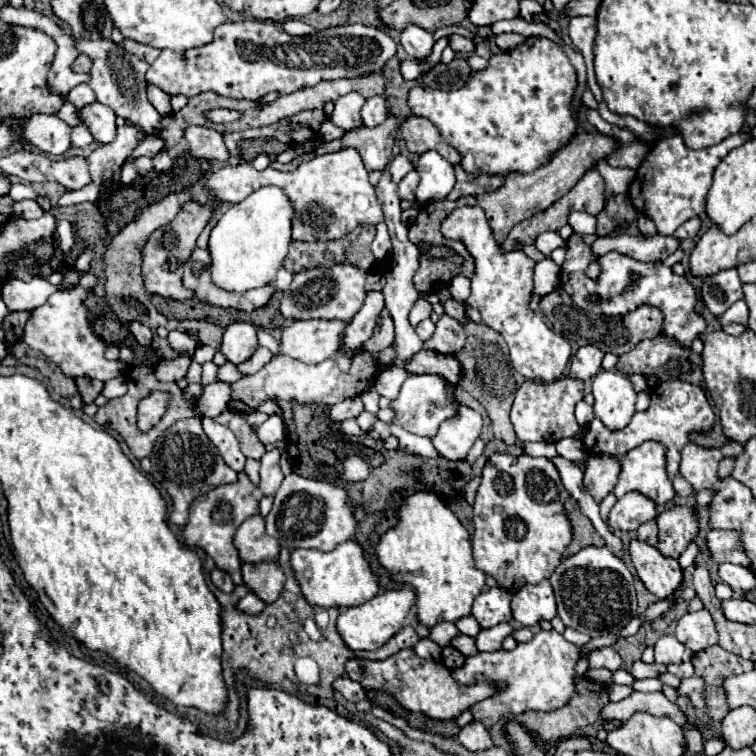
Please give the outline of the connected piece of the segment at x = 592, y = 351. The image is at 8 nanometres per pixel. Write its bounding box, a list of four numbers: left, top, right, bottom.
[570,345,604,379]

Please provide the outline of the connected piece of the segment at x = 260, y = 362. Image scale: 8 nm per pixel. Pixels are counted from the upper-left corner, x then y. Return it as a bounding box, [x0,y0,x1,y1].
[238,347,272,375]

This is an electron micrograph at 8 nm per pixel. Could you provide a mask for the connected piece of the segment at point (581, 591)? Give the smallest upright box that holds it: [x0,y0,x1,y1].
[550,547,638,639]

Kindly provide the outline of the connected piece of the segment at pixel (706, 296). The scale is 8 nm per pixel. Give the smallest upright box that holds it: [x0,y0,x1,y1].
[702,269,742,317]

